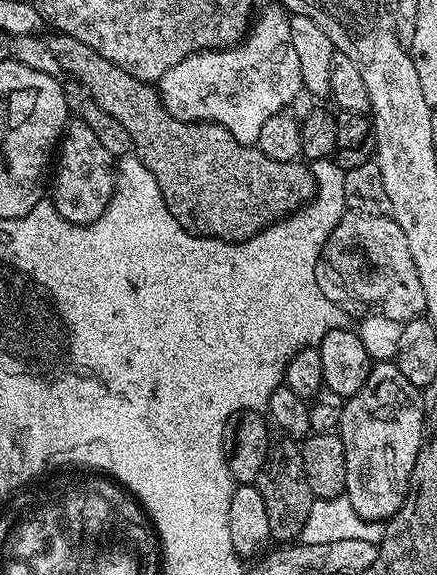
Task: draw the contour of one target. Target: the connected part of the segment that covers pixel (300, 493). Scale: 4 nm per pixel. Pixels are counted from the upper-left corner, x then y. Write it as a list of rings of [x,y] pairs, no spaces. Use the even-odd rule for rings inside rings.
[[[284,436],[281,442],[273,441],[268,447],[268,455],[258,472],[254,485],[262,492],[266,504],[266,516],[270,516],[272,538],[280,544],[292,544],[301,537],[303,525],[311,514],[313,504],[312,489],[302,468],[302,452],[293,439]]]

